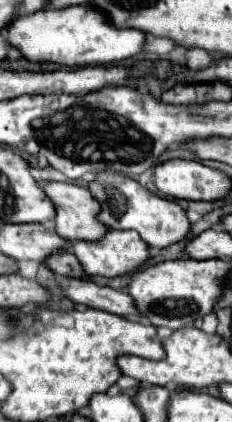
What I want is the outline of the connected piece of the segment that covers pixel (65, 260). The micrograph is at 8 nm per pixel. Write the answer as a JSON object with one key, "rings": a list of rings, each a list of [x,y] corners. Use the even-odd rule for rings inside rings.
{"rings":[[[69,251],[57,253],[53,257],[47,259],[45,263],[57,277],[75,277],[75,279],[85,279],[87,273],[81,269],[81,263],[77,261],[77,257]]]}

